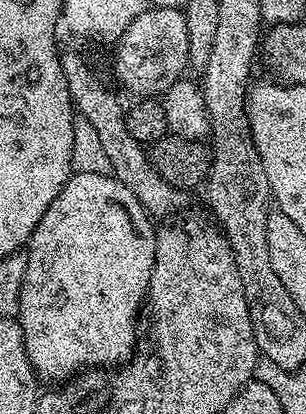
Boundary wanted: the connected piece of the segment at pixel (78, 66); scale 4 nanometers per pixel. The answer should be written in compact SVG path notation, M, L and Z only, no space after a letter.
M64 50L61 58L74 110L82 118L87 119L89 125L93 125L93 130L98 134L101 145L105 148L105 157L109 157L111 174L130 189L133 197L137 197L137 201L141 201L141 205L147 210L148 215L158 217L158 215L171 215L174 211L181 210L184 192L169 181L165 181L157 173L144 144L138 143L129 134L129 125L125 125L127 113L124 104L119 104L118 97L113 95L109 88L102 87L91 76L86 61L77 52Z

